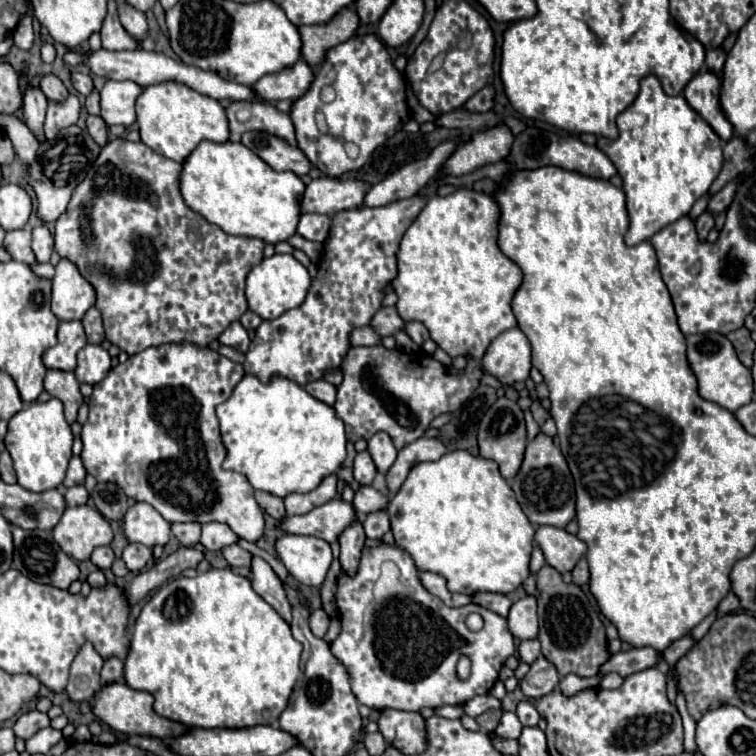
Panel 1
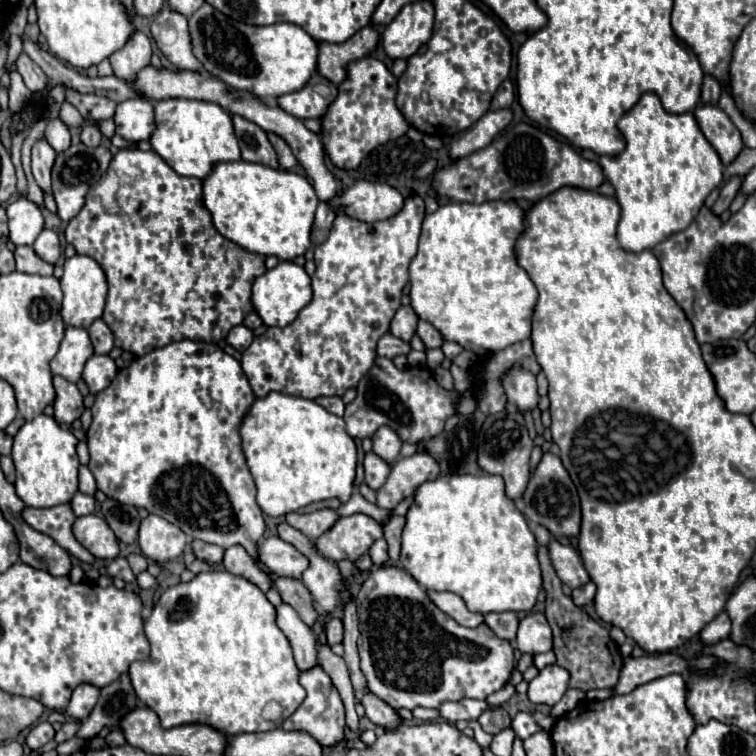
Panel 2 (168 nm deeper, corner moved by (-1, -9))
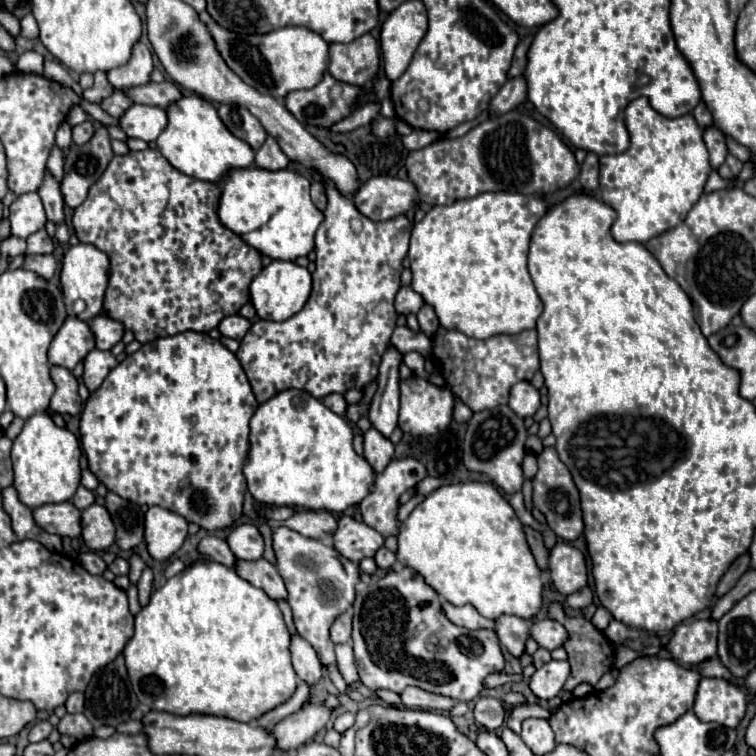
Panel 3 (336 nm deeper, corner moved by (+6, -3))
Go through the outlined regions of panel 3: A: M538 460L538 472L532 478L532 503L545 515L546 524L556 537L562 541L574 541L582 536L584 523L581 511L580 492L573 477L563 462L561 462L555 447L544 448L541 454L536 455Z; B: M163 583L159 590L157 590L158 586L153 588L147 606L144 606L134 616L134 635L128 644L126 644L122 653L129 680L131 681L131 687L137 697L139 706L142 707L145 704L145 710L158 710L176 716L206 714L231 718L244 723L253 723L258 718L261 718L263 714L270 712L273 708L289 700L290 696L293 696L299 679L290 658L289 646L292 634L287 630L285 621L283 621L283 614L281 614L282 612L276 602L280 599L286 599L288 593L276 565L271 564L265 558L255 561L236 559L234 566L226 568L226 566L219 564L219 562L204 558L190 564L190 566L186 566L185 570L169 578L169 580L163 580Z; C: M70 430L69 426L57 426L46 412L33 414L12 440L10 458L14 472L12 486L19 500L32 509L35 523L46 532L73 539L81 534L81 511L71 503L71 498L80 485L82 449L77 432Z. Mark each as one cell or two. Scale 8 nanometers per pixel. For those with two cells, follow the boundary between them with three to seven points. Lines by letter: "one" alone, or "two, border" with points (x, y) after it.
A: one
B: two, border (232, 567), (241, 577), (264, 590), (276, 600)
C: two, border (70, 501), (43, 503), (32, 509)

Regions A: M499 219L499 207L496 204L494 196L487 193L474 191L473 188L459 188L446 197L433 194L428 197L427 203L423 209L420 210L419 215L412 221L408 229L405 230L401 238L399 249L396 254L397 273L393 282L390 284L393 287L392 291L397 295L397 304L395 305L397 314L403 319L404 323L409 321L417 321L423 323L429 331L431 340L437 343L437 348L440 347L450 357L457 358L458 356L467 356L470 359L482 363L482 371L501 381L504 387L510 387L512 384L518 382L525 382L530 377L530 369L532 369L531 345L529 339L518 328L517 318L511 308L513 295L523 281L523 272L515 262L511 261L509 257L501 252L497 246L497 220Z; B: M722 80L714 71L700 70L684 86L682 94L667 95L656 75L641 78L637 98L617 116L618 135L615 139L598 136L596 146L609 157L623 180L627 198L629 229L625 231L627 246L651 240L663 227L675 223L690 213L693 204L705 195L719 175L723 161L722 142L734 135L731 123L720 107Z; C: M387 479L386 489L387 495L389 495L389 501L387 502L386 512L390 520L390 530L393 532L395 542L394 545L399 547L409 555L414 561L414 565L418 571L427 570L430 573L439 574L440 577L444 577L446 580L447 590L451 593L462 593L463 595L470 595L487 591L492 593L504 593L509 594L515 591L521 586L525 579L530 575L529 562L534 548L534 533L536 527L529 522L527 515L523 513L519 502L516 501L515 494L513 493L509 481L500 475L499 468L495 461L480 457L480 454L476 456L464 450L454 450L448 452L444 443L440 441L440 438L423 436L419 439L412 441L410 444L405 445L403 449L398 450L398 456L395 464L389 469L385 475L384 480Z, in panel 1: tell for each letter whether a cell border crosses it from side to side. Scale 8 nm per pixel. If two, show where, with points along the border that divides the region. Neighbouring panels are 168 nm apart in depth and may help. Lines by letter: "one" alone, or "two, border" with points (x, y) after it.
A: two, border (517, 327), (508, 328), (501, 332), (488, 345), (480, 361)
B: two, border (682, 94), (686, 102), (723, 140)
C: two, border (448, 452), (435, 460), (419, 462), (407, 474), (399, 488), (389, 496)

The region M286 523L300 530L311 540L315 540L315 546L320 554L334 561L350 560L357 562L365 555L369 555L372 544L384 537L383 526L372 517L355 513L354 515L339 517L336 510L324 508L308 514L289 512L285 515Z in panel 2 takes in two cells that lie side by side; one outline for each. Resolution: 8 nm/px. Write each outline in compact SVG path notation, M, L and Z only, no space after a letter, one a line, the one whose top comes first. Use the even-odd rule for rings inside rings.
M324 508L308 514L299 514L297 512L289 512L285 515L286 523L300 530L311 540L317 540L322 534L331 530L338 521L336 510Z
M361 513L338 517L335 526L318 537L315 546L328 559L355 563L369 555L372 544L384 537L382 527L372 517Z

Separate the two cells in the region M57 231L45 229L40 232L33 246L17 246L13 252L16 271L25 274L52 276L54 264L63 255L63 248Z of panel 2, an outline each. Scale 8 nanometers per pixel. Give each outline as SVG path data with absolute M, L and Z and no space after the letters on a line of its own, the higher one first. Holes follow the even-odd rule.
M45 229L40 232L33 245L33 250L49 264L55 264L63 255L63 248L57 231Z
M17 246L13 252L15 256L16 271L25 274L39 274L39 276L52 276L54 264L42 260L33 250L33 246Z

